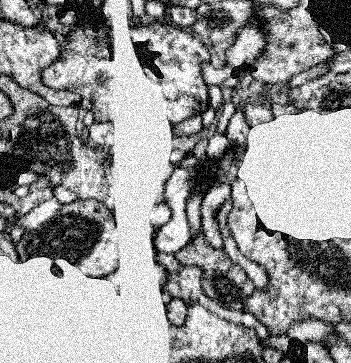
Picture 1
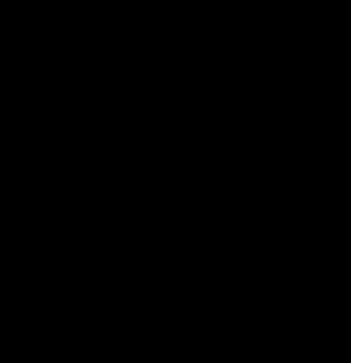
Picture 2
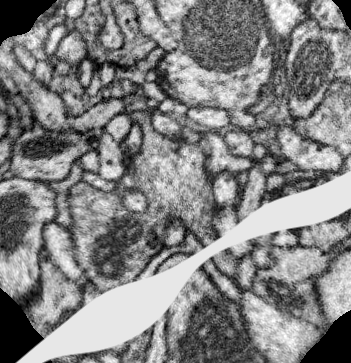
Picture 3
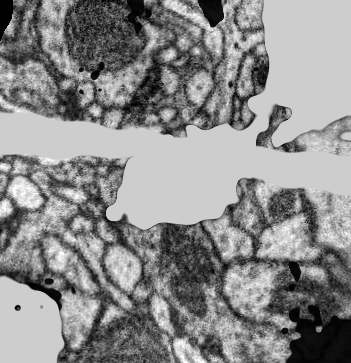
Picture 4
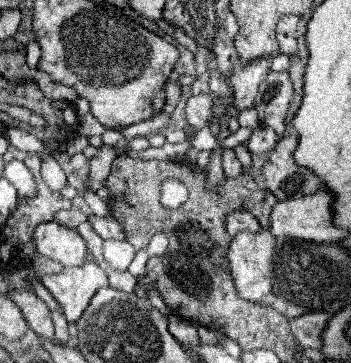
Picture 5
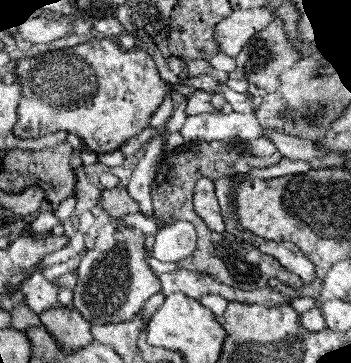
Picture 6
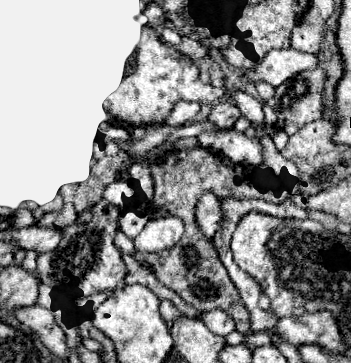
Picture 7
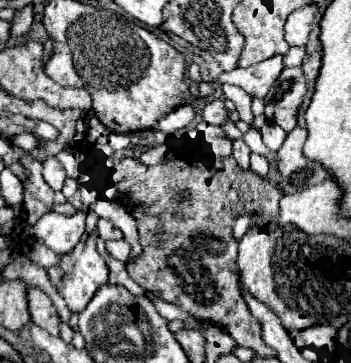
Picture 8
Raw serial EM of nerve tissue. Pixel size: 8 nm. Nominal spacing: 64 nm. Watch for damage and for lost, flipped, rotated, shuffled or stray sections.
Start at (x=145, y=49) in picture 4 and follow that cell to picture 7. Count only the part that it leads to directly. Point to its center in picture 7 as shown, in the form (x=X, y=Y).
(x=130, y=77)

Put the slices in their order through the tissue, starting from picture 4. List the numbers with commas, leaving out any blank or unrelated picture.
4, 5, 8, 3, 7, 6, 1

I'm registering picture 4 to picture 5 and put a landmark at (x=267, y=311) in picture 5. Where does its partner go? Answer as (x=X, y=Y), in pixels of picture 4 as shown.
(x=264, y=327)

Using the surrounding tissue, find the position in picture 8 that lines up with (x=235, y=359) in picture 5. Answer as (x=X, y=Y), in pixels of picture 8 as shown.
(x=237, y=362)

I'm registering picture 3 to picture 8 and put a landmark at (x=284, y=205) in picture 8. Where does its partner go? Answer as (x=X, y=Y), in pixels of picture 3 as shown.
(x=235, y=286)

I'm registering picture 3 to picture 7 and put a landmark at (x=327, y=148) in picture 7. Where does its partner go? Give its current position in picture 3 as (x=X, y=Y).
(x=319, y=287)

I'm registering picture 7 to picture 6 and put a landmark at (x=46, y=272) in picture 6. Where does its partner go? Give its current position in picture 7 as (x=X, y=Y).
(x=24, y=223)

